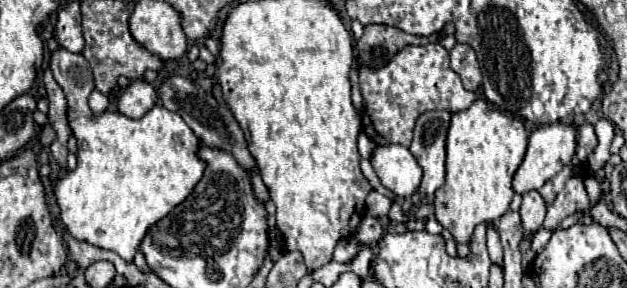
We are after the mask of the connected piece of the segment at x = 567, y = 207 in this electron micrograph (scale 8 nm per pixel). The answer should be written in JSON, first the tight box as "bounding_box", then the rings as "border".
{"bounding_box":[544,175,590,229],"border":[[[572,175],[564,189],[556,195],[556,199],[548,205],[548,213],[544,219],[546,229],[554,229],[564,217],[574,215],[576,211],[586,211],[590,207],[590,197],[584,187],[584,179],[580,175]]]}

